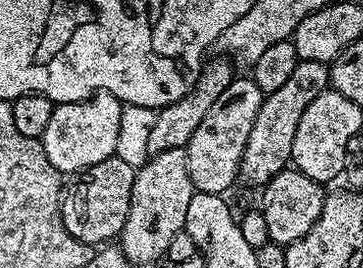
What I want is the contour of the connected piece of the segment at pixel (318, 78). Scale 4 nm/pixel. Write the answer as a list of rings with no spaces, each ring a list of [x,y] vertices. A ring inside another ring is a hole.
[[[300,60],[297,70],[293,70],[293,74],[277,91],[264,95],[263,105],[261,110],[257,110],[257,119],[254,120],[253,130],[249,133],[249,142],[245,142],[245,154],[239,167],[239,180],[242,183],[265,185],[291,164],[293,138],[297,135],[301,114],[305,114],[309,102],[313,102],[317,94],[328,91],[328,88],[328,65]]]

